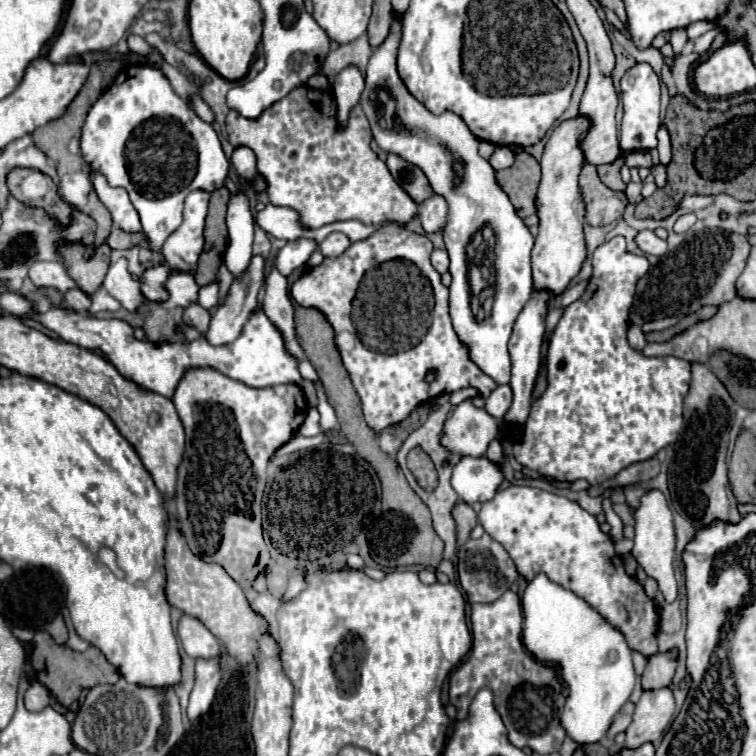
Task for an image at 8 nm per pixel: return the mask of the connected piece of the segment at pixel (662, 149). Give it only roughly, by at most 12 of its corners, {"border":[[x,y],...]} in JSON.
{"border":[[661,126],[657,138],[659,162],[663,166],[671,160],[669,132]]}

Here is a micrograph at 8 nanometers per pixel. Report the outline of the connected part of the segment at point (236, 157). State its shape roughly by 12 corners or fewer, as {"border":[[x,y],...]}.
{"border":[[237,146],[231,162],[239,178],[247,184],[255,170],[255,152]]}

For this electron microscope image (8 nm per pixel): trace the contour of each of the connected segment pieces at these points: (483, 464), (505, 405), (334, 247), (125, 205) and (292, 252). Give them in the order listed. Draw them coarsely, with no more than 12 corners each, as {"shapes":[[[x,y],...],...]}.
{"shapes":[[[463,456],[451,486],[463,502],[491,500],[503,480],[501,464]],[[497,386],[485,410],[501,420],[511,408],[511,386]],[[333,232],[319,242],[323,256],[341,256],[351,240]],[[101,172],[91,180],[99,200],[123,232],[143,234],[127,190],[109,186]],[[307,238],[287,242],[275,266],[283,276],[301,268],[317,250]]]}

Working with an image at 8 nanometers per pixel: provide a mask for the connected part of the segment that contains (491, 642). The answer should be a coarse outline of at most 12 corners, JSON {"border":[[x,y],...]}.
{"border":[[507,590],[471,604],[471,652],[449,678],[465,720],[489,688],[513,746],[557,752],[565,696],[521,642]]}

